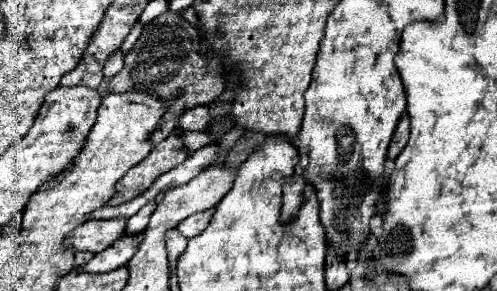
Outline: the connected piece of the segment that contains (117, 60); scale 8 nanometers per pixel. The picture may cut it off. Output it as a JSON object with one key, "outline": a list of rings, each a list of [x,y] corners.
{"outline":[[[116,49],[116,51],[106,59],[106,63],[104,63],[104,77],[106,77],[106,79],[114,77],[114,75],[122,69],[122,59],[124,59],[122,49]]]}

